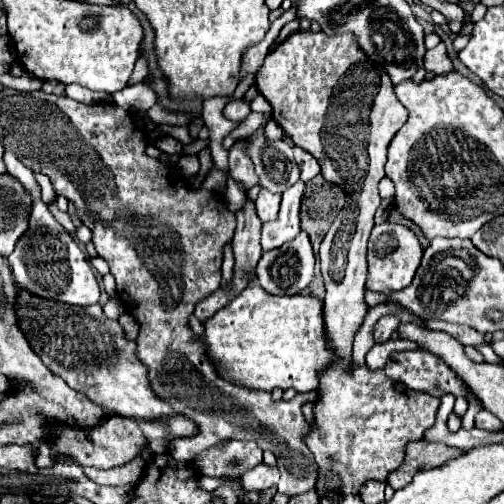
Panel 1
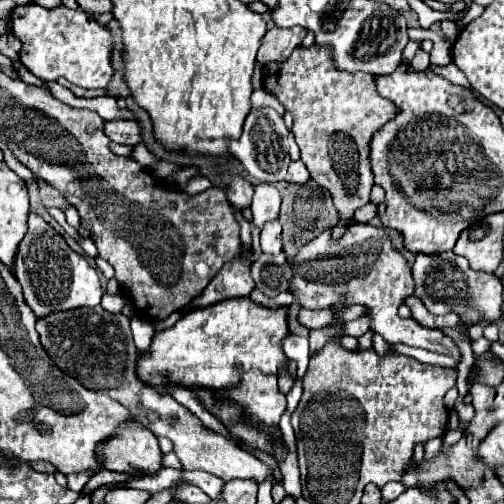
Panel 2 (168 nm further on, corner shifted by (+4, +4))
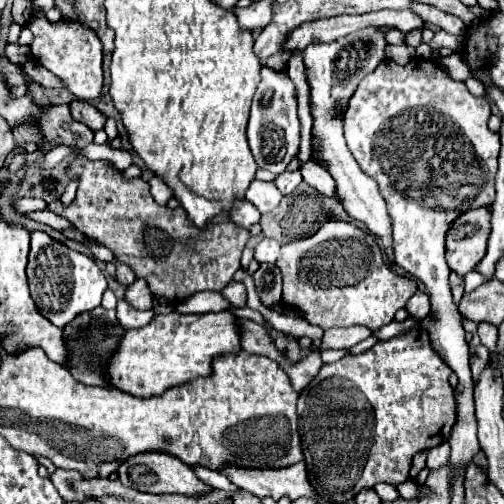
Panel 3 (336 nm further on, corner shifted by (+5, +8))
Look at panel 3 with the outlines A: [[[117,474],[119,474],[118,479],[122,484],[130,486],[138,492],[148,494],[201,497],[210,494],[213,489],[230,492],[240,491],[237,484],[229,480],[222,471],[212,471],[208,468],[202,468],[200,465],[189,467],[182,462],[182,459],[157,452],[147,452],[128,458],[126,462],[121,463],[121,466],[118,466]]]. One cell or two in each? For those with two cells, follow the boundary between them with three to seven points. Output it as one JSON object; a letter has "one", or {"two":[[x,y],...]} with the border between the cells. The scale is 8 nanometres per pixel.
{"A":{"two":[[192,467],[191,469],[199,477],[214,488]]}}

